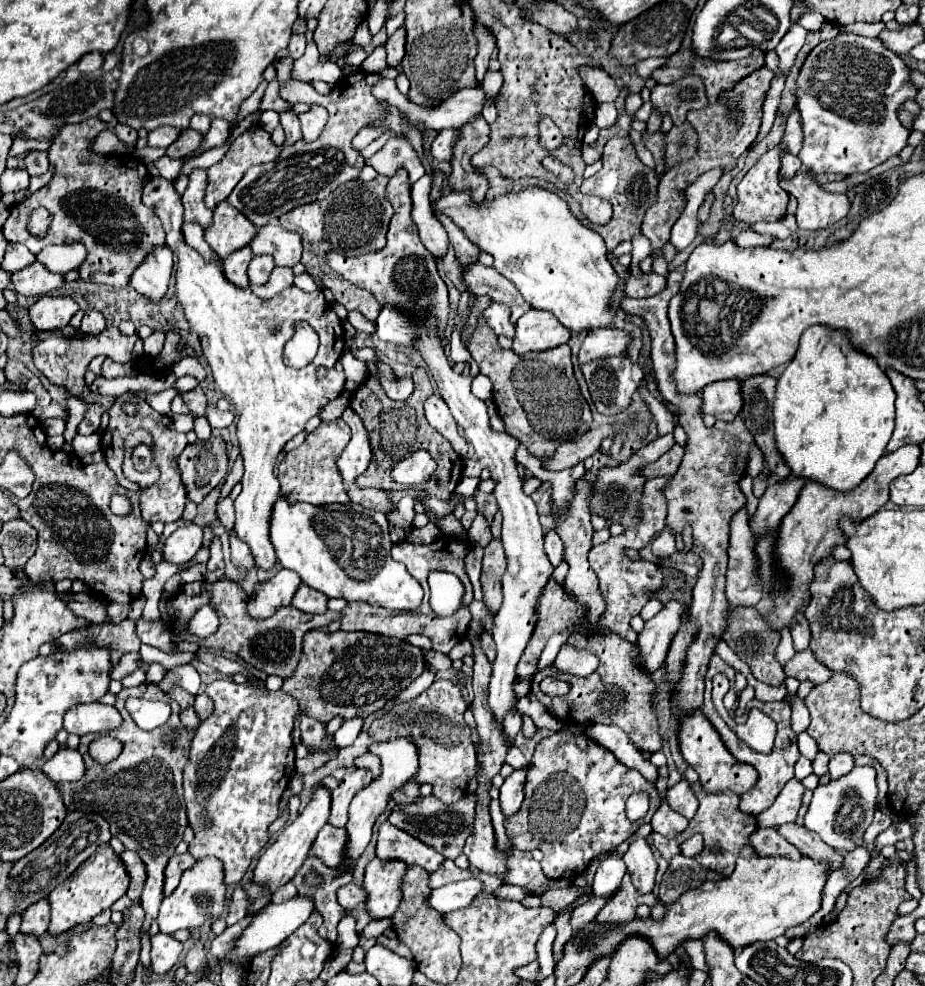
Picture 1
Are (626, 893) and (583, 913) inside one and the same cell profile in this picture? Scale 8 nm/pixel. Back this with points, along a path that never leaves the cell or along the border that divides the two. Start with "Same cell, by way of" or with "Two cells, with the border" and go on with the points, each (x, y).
Two cells, with the border (596, 918), (596, 915), (600, 913), (600, 911), (608, 904), (608, 900), (611, 897), (611, 894)

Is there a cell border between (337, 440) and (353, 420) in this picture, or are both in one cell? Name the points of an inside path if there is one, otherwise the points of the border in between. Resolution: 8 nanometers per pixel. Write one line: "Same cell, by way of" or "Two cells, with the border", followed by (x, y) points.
Two cells, with the border (342, 418), (351, 429), (349, 443), (346, 445), (343, 453), (340, 453), (340, 456), (336, 459), (336, 467), (339, 469), (343, 480)

